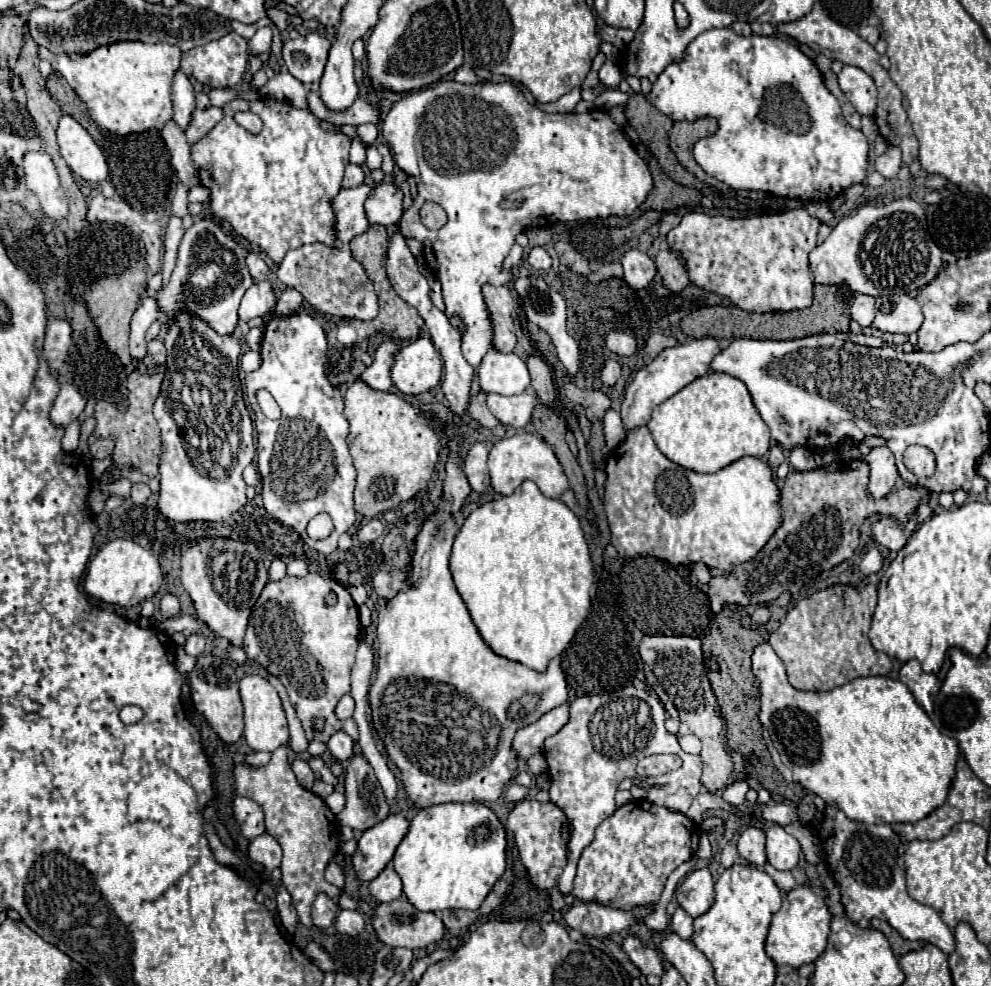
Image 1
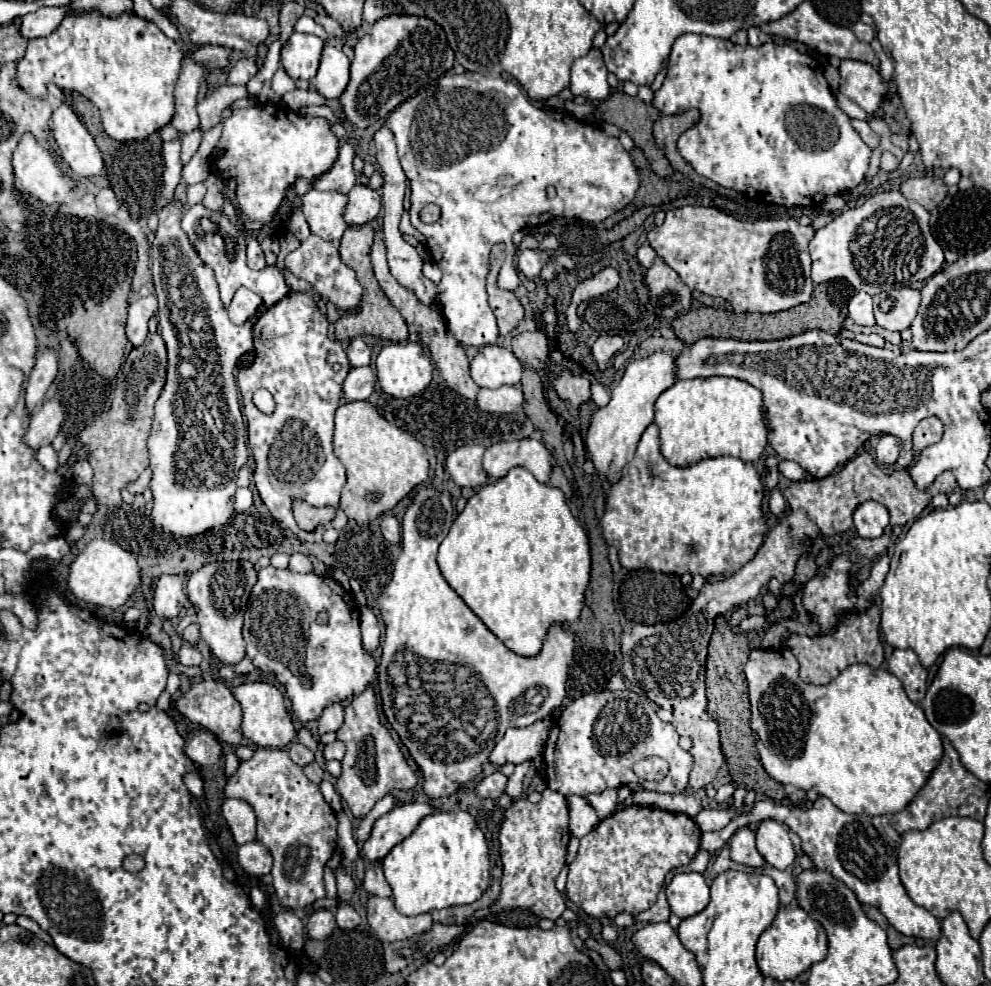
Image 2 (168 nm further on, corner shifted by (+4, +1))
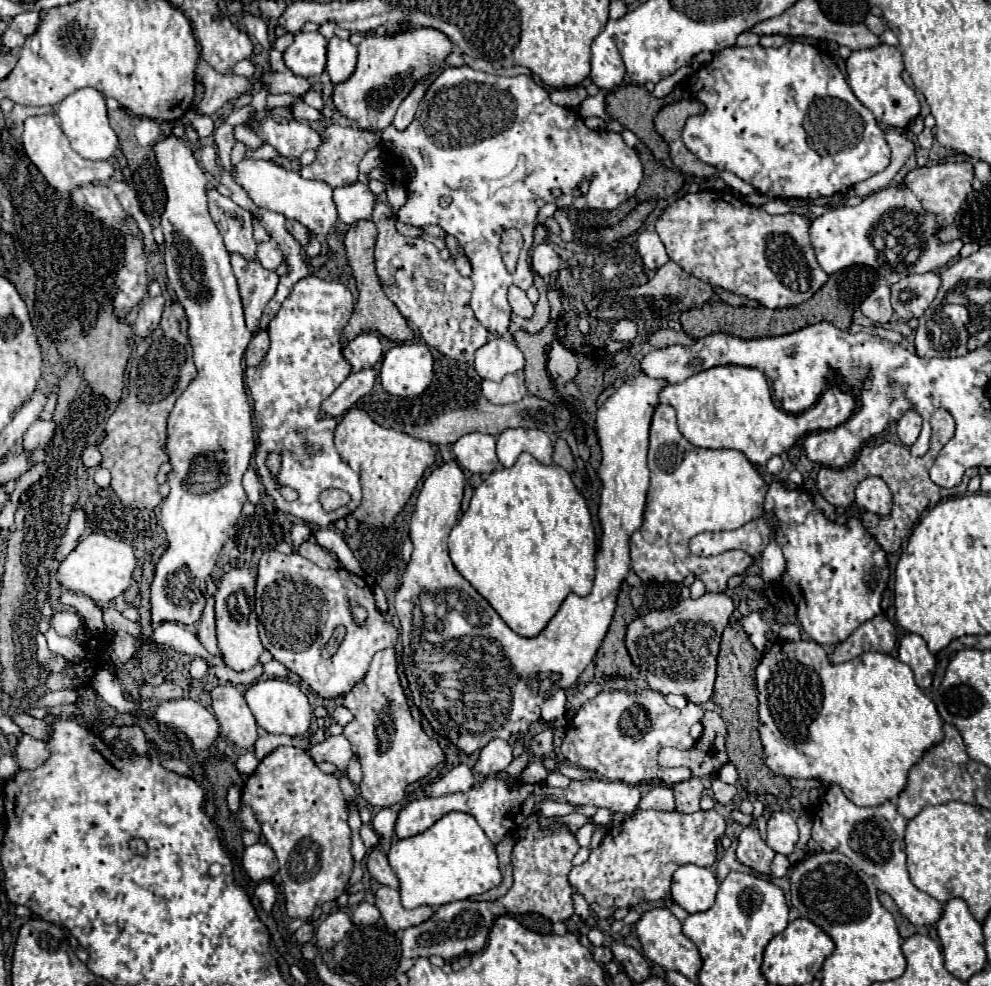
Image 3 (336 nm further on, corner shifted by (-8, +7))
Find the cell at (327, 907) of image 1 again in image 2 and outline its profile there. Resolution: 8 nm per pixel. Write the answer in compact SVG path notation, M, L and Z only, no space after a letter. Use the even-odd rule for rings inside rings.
M315 910L307 920L307 934L313 940L325 940L335 928L335 916L329 910Z

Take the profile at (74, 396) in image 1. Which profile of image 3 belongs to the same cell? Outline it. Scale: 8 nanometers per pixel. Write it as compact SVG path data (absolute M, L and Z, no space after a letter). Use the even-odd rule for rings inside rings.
M53 420L33 422L23 436L23 448L29 452L45 448L53 440L53 428L57 428L57 424L53 424Z

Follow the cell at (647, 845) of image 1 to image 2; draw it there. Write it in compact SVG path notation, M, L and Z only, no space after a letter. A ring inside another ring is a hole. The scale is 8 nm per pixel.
M649 806L619 810L581 838L579 852L569 864L567 898L597 920L613 918L619 912L639 914L655 904L665 876L695 858L699 844L701 830L691 816Z

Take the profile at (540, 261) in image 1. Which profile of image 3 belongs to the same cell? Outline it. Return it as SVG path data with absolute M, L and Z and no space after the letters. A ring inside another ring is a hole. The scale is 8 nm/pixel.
M543 242L531 250L531 266L539 276L551 276L555 270L559 270L559 264L561 258L551 244Z

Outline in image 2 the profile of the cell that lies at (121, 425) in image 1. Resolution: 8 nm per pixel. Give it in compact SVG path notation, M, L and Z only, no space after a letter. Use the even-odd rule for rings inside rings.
M159 332L147 334L145 342L133 348L121 368L121 376L117 378L117 388L113 396L113 404L104 411L93 426L87 426L79 440L85 444L89 452L89 464L95 470L95 478L91 484L91 492L97 504L119 506L121 490L139 478L139 474L149 466L147 456L147 438L153 420L153 406L159 398L167 376L167 350Z

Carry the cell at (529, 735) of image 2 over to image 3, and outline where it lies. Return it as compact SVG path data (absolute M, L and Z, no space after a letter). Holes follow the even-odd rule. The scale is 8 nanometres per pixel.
M491 740L479 754L479 762L475 764L475 772L485 776L495 776L505 770L513 760L513 742L507 740Z

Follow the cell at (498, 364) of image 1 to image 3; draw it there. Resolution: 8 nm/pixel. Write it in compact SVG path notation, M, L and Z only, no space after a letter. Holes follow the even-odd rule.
M493 338L475 352L475 370L485 380L503 380L507 374L517 374L525 368L523 352L515 342Z

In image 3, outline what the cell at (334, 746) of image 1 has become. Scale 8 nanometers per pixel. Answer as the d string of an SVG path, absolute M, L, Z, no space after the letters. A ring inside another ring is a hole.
M329 736L325 742L311 746L309 756L313 760L329 760L331 764L335 764L337 766L335 776L341 778L347 774L347 762L351 760L353 750L345 736Z

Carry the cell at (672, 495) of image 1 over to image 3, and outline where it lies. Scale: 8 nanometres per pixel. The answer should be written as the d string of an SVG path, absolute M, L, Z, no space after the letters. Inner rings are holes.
M659 404L651 422L651 442L649 442L649 470L651 470L651 486L647 492L647 504L643 512L643 524L637 532L631 534L631 568L645 582L683 582L691 572L705 582L707 592L725 592L729 576L743 574L751 564L753 556L741 550L727 550L717 556L695 556L689 552L689 540L701 532L721 532L735 530L747 524L749 520L757 520L763 516L763 502L767 492L767 482L759 474L757 466L747 460L747 456L739 450L705 450L689 444L681 432L677 430L675 410L667 404Z

